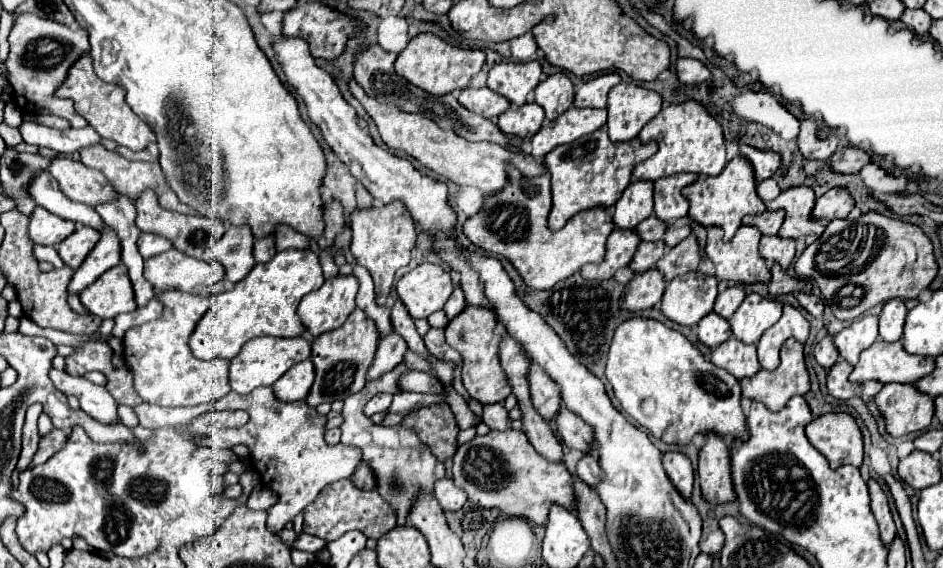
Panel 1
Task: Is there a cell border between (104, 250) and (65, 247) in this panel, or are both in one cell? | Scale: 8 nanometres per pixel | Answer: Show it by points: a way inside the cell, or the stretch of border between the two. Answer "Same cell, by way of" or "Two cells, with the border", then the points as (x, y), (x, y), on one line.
Two cells, with the border (73, 271), (81, 267), (86, 256), (89, 256), (89, 253), (93, 251), (94, 246), (101, 238), (101, 233)

